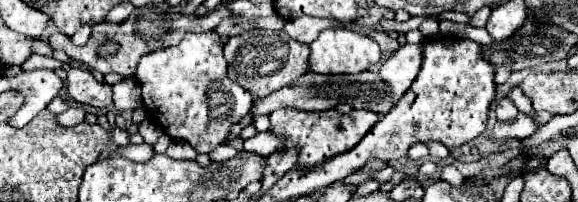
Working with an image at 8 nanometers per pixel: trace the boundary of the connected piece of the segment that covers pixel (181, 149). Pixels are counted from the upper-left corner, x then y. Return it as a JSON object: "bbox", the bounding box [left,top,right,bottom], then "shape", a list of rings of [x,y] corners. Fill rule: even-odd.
{"bbox":[166,142,196,160],"shape":[[[172,142],[166,154],[176,160],[194,160],[196,158],[196,150],[188,142]]]}

